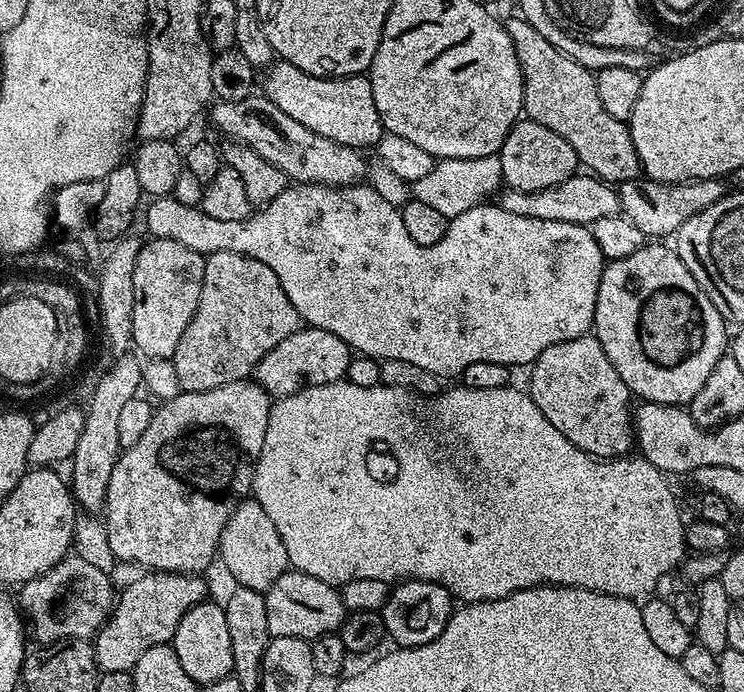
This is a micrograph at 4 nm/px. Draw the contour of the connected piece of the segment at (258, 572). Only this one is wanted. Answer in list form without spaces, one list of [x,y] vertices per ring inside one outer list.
[[[245,498],[234,510],[234,514],[226,522],[220,539],[219,559],[224,559],[230,575],[242,588],[253,588],[259,592],[267,592],[283,572],[289,571],[290,565],[286,546],[282,546],[282,538],[278,538],[278,530],[274,530],[274,522],[270,522],[266,510],[255,498]]]

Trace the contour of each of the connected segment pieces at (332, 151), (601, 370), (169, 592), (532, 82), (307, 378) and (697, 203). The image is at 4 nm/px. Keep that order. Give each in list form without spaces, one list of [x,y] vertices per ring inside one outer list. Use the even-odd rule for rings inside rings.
[[[253,94],[238,102],[216,102],[211,105],[212,124],[228,136],[229,141],[245,144],[254,154],[262,154],[270,166],[278,166],[288,176],[289,181],[297,184],[330,184],[343,186],[359,184],[364,177],[364,160],[357,149],[330,142],[314,130],[306,130],[302,122],[294,122],[290,114],[285,114],[274,106],[267,95]]]
[[[589,334],[570,342],[558,342],[531,365],[532,377],[526,391],[534,406],[546,414],[557,430],[562,430],[578,450],[597,458],[624,458],[634,448],[634,397],[626,382],[606,358],[606,350]]]
[[[148,570],[140,575],[144,576],[130,581],[124,593],[119,593],[115,608],[94,637],[96,667],[101,672],[131,672],[138,658],[142,658],[150,646],[171,644],[186,610],[198,606],[209,595],[204,585],[205,577],[200,574]]]
[[[522,18],[507,21],[510,42],[518,54],[524,83],[523,115],[529,120],[538,122],[554,134],[566,138],[574,150],[577,161],[585,169],[594,169],[595,175],[609,182],[621,179],[620,168],[640,168],[640,159],[634,150],[632,133],[629,125],[623,120],[612,117],[598,98],[598,86],[595,75],[587,72],[574,58],[562,54],[555,46],[550,46],[530,22]],[[596,164],[596,168],[594,167]]]
[[[302,326],[290,338],[278,342],[262,362],[258,362],[254,373],[255,383],[261,384],[273,398],[289,396],[303,388],[322,386],[326,382],[343,380],[348,375],[348,367],[354,353],[338,334],[311,326]]]
[[[624,178],[619,181],[620,211],[626,218],[630,218],[634,226],[638,226],[638,230],[642,230],[648,238],[675,237],[682,222],[686,222],[686,218],[694,218],[694,214],[714,206],[714,202],[718,202],[726,195],[725,181],[720,178],[694,180],[682,184],[660,184],[656,180],[639,179]]]

